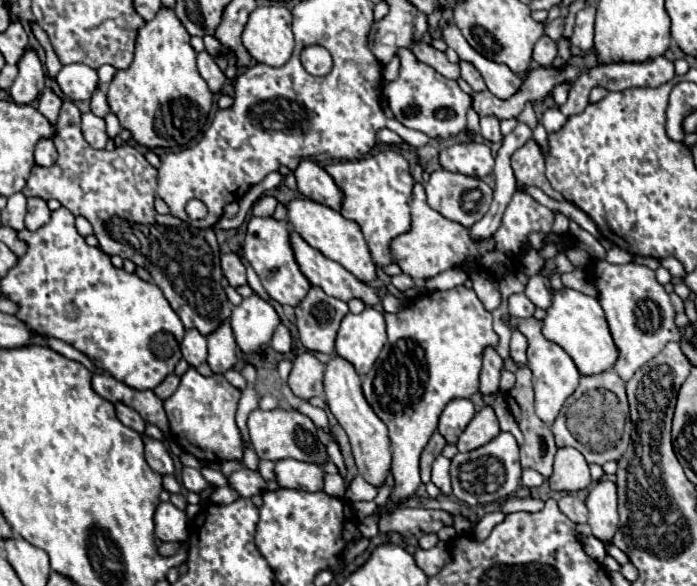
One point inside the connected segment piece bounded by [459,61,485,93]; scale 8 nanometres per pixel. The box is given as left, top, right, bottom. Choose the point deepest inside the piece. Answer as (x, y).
(468, 72)

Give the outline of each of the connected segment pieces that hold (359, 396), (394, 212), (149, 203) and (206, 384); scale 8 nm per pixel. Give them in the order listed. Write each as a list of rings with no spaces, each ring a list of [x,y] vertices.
[[[341,357],[331,359],[325,367],[325,397],[327,397],[327,405],[329,405],[331,413],[335,415],[339,425],[349,435],[359,475],[373,487],[381,487],[385,483],[389,467],[391,467],[391,449],[389,449],[387,427],[375,415],[375,411],[367,405],[363,391],[361,391],[361,377]]]
[[[385,151],[359,161],[333,161],[325,165],[325,171],[333,177],[335,185],[343,193],[339,213],[359,223],[375,263],[379,267],[391,265],[393,263],[391,241],[411,231],[409,203],[411,203],[415,181],[411,177],[409,163],[405,161],[405,157],[395,151]]]
[[[63,101],[61,115],[57,121],[57,133],[55,133],[55,147],[59,153],[59,159],[51,167],[33,167],[31,177],[23,189],[23,195],[27,197],[41,197],[43,201],[57,199],[65,209],[69,209],[75,217],[83,215],[95,231],[95,237],[99,239],[99,247],[107,255],[119,255],[123,259],[131,259],[135,265],[145,267],[153,283],[161,287],[165,299],[173,307],[173,311],[183,321],[185,329],[197,329],[203,337],[211,335],[221,323],[229,321],[233,305],[229,303],[225,289],[221,285],[223,273],[221,273],[221,251],[219,243],[215,239],[213,229],[193,229],[187,223],[171,217],[171,215],[159,215],[153,207],[155,189],[157,189],[157,169],[149,165],[149,161],[131,145],[121,145],[119,149],[105,151],[105,149],[93,149],[81,135],[81,113],[71,101]]]
[[[189,367],[181,377],[179,389],[163,403],[169,419],[169,429],[177,445],[197,457],[201,463],[231,459],[241,461],[245,445],[235,421],[240,398],[241,391],[225,381],[225,377],[203,377],[193,367]]]

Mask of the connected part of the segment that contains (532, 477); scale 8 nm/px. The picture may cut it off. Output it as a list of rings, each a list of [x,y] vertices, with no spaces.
[[[523,469],[523,485],[525,487],[539,487],[539,485],[543,485],[543,475],[539,473],[539,471],[535,471],[535,469]]]

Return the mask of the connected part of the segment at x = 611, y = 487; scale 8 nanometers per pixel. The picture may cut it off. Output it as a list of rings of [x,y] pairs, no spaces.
[[[605,477],[601,481],[597,481],[589,489],[585,505],[589,509],[589,521],[587,523],[591,525],[593,535],[603,543],[611,543],[613,535],[619,529],[615,483],[607,481]]]

